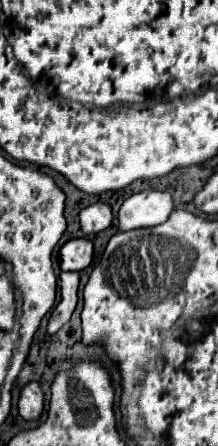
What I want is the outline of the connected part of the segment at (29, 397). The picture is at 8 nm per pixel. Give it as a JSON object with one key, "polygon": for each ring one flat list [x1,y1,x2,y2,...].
{"polygon":[[28,382,20,390,20,400,18,400,18,412,26,420,34,420,42,414,44,406,44,394,40,390,38,382]]}

